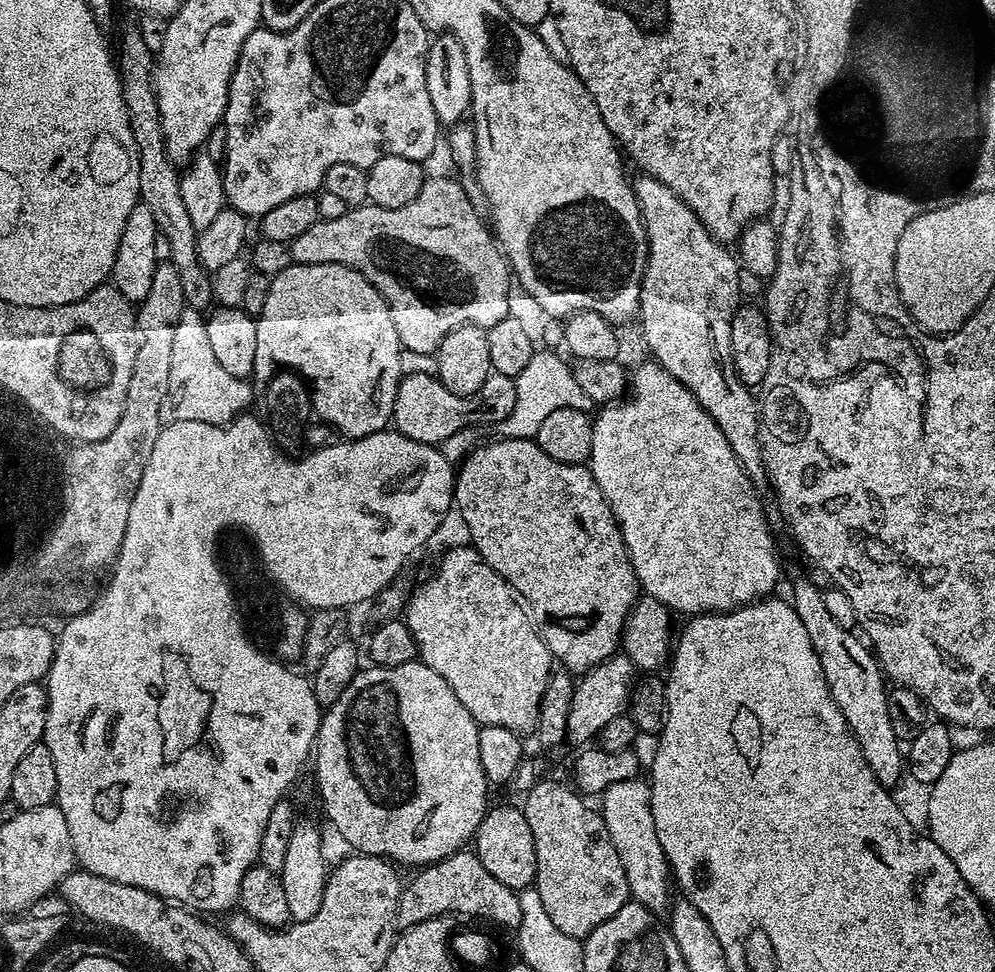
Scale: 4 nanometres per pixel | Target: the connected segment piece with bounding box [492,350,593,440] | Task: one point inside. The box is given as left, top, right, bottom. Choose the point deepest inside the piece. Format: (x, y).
(546, 385)

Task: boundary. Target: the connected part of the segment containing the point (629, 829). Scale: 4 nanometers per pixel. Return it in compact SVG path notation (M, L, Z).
M637 778L626 782L614 782L599 797L598 804L601 805L599 804L598 811L604 818L610 842L614 842L614 850L618 850L618 862L622 862L622 870L626 870L631 899L646 906L651 912L664 914L670 908L670 869L666 854L662 850L662 842L658 842L658 834L654 830L652 790L642 781L643 779Z

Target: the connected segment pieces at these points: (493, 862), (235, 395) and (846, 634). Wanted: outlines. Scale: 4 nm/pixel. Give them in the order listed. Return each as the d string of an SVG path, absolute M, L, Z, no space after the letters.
M500 804L489 807L482 818L474 837L476 857L502 882L502 886L513 890L531 888L536 883L536 851L534 834L530 834L530 822L526 822L523 807L512 804Z
M185 307L174 330L174 346L170 357L170 386L162 402L160 419L164 424L174 422L206 422L229 424L249 411L252 404L252 388L248 380L234 378L218 366L214 349L206 338L205 317L196 309Z
M807 578L793 582L790 603L802 621L802 626L806 626L806 634L810 634L810 646L814 646L818 662L822 662L822 674L830 694L838 710L842 710L842 718L846 718L846 726L850 726L862 750L862 758L866 758L866 766L874 770L878 782L882 782L885 788L895 789L895 784L900 780L900 772L902 776L905 771L906 756L901 741L896 739L894 726L890 726L889 689L884 688L886 677L871 647L855 631L834 622L834 617L826 611L823 591L812 585Z

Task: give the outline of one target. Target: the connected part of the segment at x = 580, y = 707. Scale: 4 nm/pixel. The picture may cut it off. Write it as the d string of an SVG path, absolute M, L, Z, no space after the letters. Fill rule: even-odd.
M617 654L608 660L594 666L589 672L583 673L575 681L570 702L570 718L568 719L567 743L587 745L595 741L596 736L611 722L613 718L625 715L632 697L634 685L638 680L638 670L632 664L629 656ZM588 740L588 741L587 741Z

